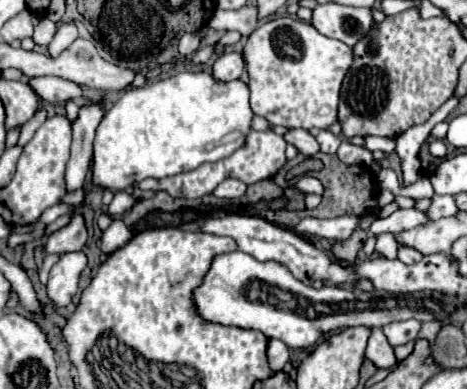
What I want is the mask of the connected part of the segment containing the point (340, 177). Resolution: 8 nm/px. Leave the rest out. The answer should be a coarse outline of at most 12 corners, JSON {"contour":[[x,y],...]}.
{"contour":[[319,153],[311,173],[323,187],[313,211],[273,217],[293,227],[303,217],[371,215],[375,183],[367,169]]}

